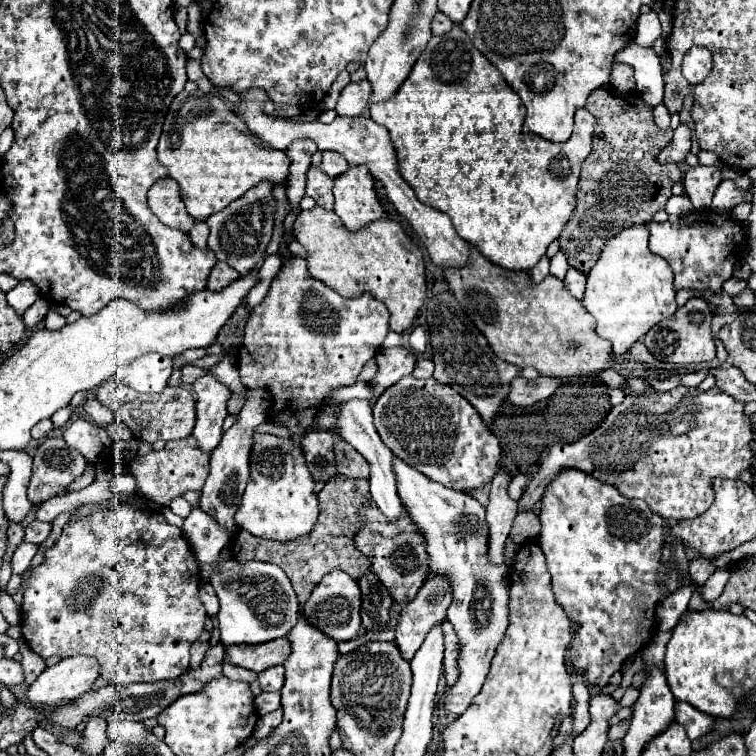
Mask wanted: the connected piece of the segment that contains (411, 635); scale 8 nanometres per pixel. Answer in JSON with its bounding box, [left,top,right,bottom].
[395,577,449,661]

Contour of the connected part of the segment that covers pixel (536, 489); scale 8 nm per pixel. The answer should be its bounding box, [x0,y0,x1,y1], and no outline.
[519,387,753,521]

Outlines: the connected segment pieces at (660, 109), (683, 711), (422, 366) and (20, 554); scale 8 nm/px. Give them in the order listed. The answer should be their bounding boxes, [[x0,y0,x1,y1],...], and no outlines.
[[653,103,669,131],[675,701,713,739],[413,359,433,379],[11,543,37,575]]

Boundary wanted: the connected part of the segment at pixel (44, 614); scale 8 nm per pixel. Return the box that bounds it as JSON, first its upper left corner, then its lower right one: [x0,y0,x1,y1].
[23,503,207,685]

